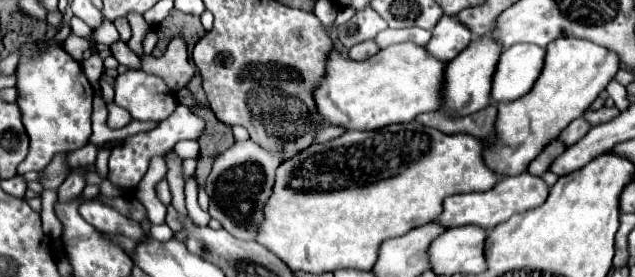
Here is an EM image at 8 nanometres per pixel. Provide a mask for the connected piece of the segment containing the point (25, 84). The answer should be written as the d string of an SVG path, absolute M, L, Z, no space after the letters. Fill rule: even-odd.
M27 41L19 47L17 65L17 105L29 135L29 153L19 165L19 173L43 171L59 153L75 151L87 145L91 137L91 101L93 87L87 81L81 65L53 43L41 47L45 41Z

